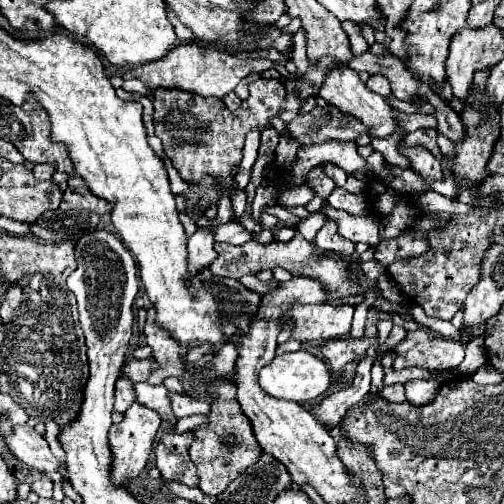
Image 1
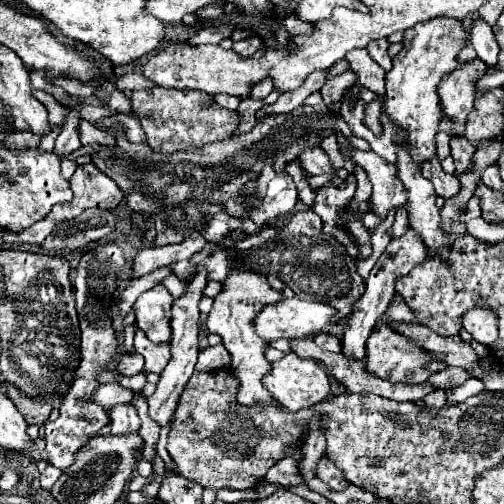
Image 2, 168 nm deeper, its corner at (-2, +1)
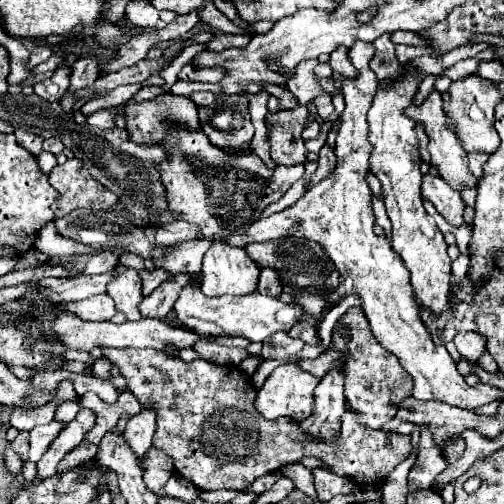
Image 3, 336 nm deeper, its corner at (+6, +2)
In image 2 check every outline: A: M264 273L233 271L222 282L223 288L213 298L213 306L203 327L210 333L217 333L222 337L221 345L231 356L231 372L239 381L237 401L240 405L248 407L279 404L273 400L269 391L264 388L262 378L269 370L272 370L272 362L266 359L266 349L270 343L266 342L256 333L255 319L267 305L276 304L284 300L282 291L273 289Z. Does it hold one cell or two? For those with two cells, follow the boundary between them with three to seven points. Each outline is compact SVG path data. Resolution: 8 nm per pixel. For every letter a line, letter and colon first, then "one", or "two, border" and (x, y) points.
A: one

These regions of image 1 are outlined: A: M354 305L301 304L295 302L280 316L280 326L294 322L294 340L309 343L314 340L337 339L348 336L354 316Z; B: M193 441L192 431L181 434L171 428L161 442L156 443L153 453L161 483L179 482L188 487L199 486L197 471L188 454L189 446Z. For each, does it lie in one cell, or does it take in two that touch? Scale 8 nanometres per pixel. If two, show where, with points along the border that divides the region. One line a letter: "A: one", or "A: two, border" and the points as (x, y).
A: one
B: one

